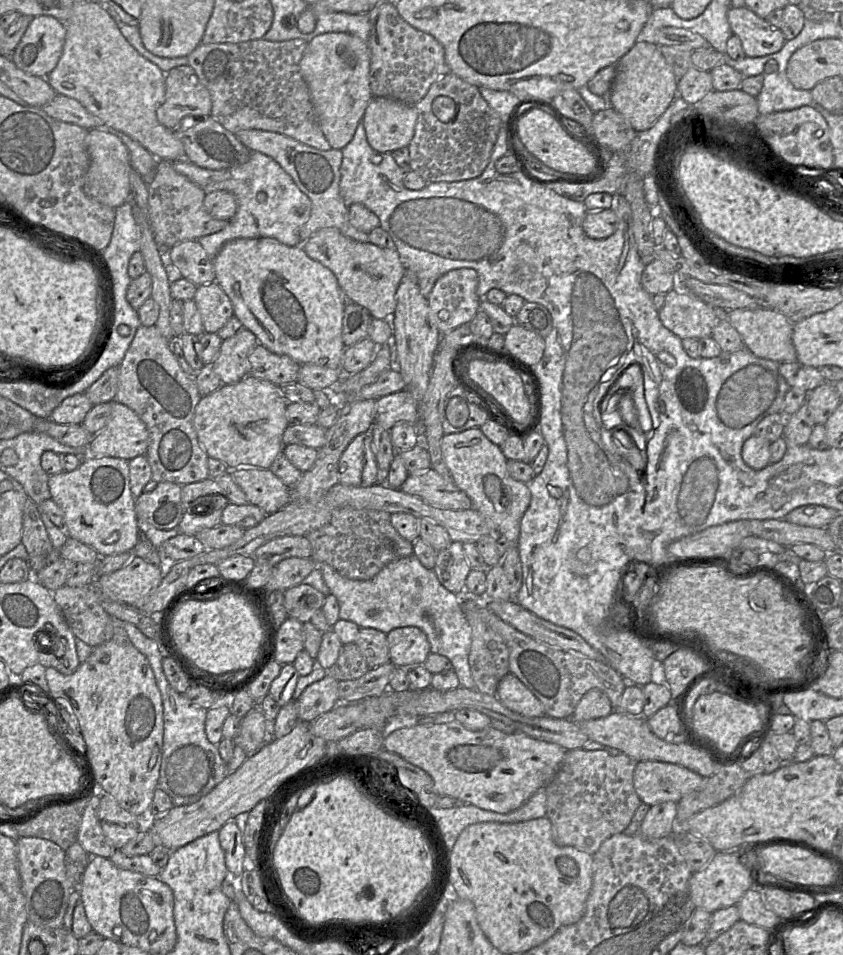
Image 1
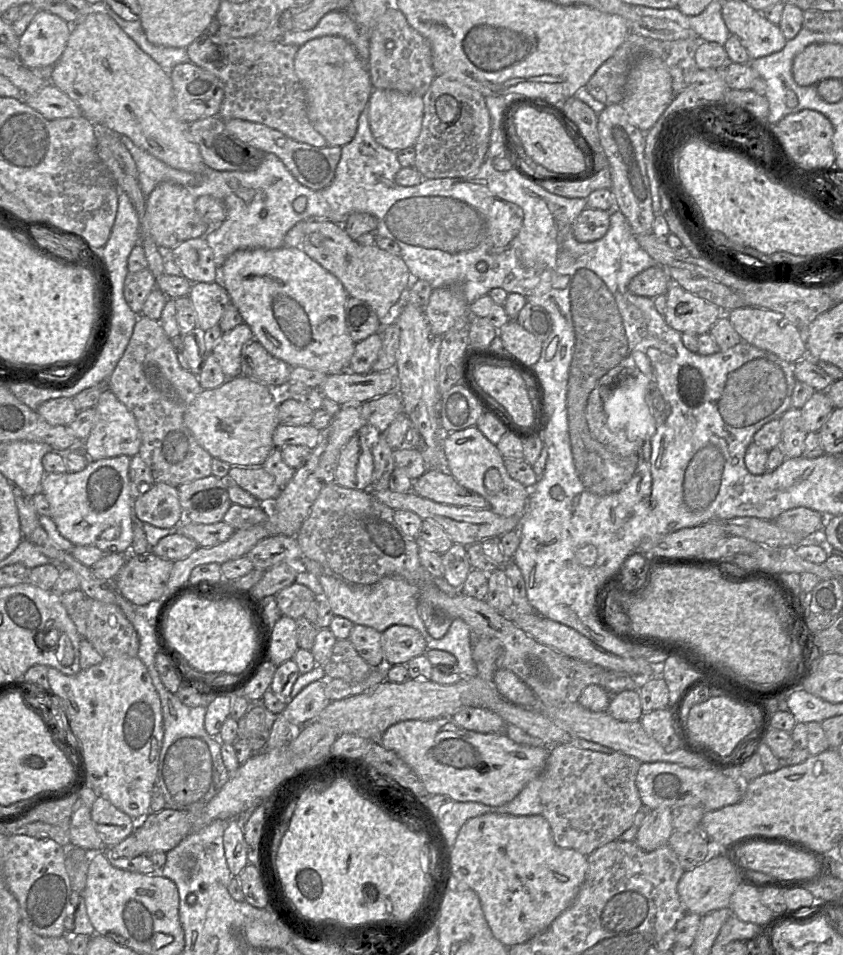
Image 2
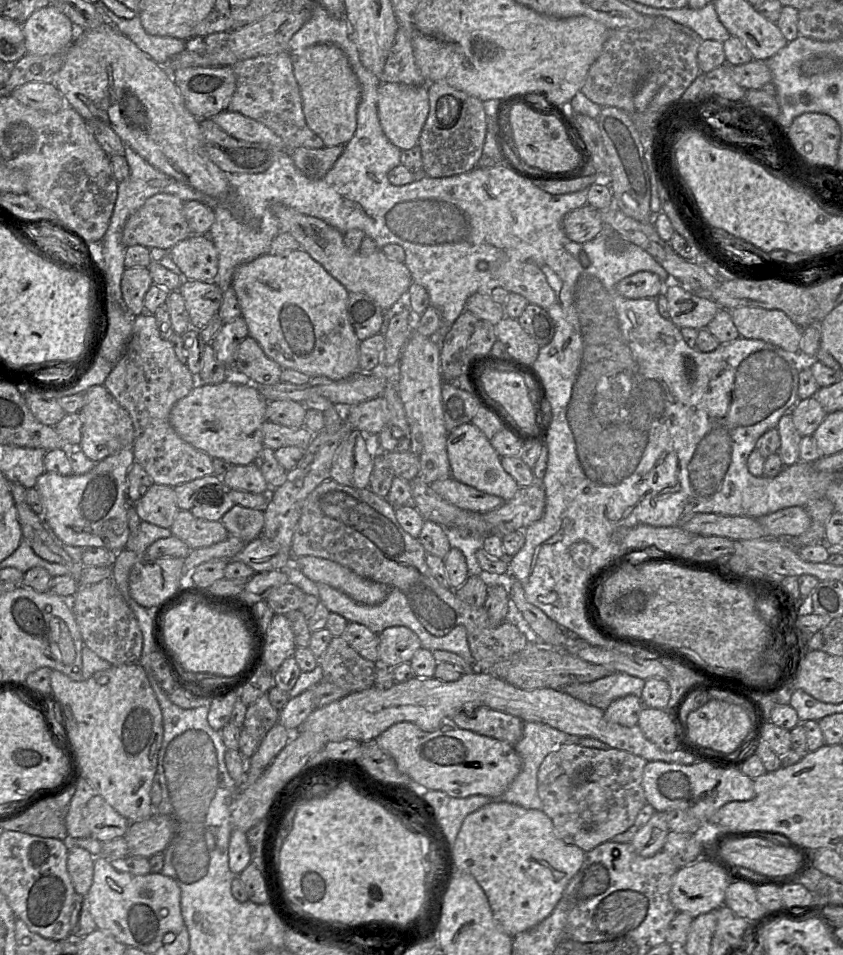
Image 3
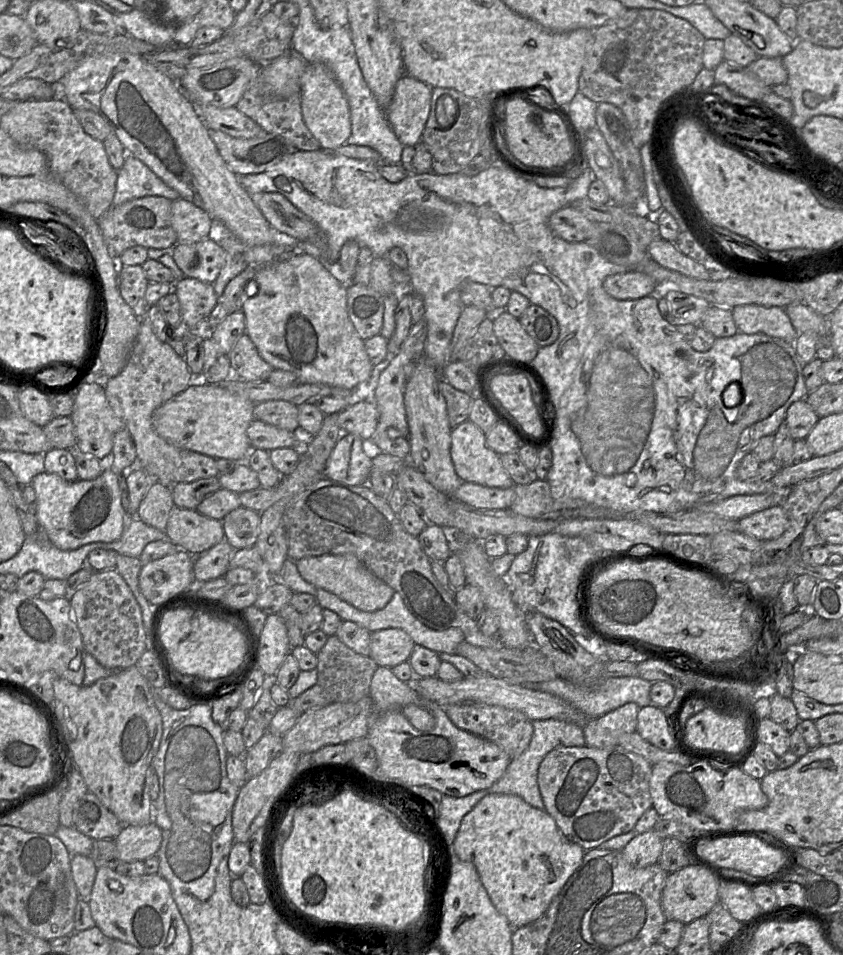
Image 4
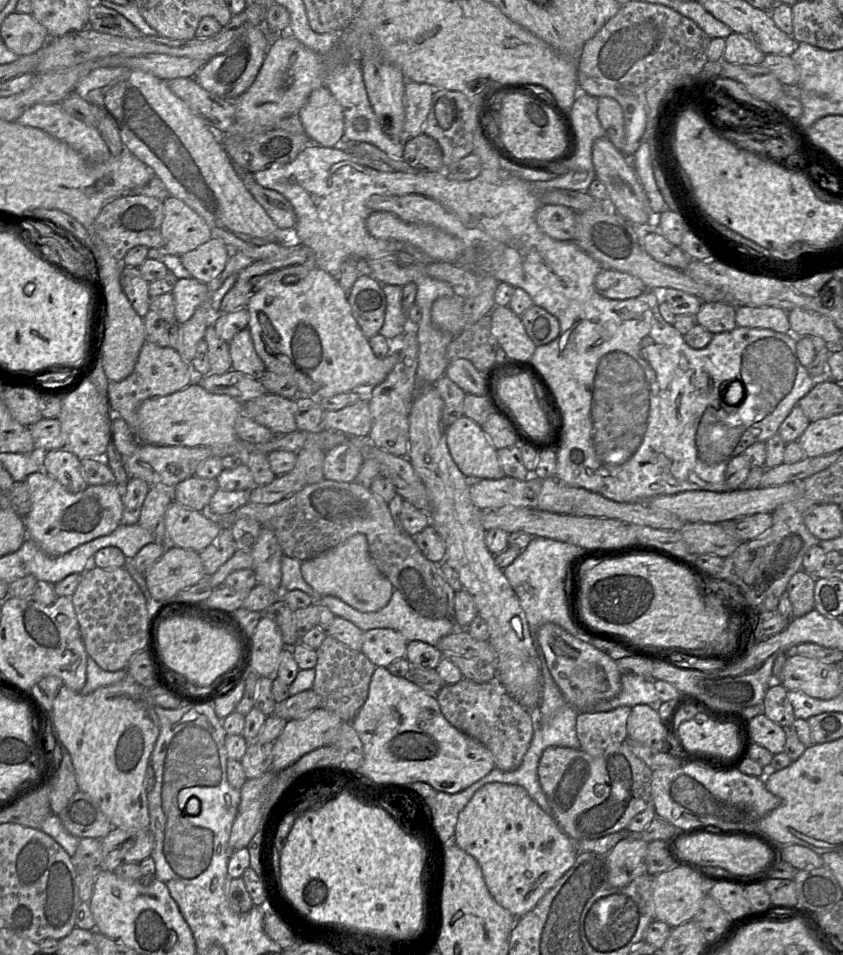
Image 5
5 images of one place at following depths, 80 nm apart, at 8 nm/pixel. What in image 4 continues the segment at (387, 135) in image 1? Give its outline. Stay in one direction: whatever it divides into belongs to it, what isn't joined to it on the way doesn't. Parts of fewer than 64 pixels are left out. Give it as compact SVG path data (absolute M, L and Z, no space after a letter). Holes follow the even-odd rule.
M406 74L398 80L385 116L403 146L413 146L421 141L433 88Z

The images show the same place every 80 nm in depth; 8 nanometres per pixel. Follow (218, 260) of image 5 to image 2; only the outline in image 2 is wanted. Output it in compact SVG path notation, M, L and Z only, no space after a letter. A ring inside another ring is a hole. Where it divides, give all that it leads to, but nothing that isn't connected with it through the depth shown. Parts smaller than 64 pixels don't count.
M204 237L186 240L171 249L172 261L192 283L211 283L219 280L219 268Z

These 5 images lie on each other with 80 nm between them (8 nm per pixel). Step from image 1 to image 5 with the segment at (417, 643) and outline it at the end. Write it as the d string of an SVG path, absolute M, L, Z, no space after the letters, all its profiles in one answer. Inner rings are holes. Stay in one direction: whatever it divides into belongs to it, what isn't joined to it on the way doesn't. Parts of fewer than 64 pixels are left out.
M376 628L364 632L361 652L376 666L388 667L405 658L408 641L399 632L388 628Z

